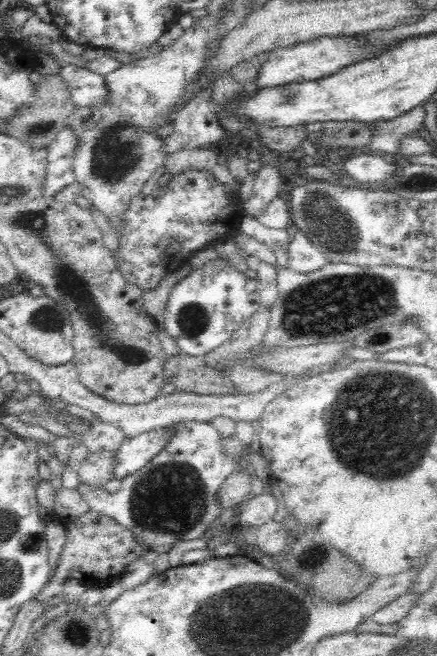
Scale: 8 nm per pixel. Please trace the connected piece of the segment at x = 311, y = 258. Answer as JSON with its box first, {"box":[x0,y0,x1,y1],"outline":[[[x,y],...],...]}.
{"box":[287,228,328,274],"outline":[[[294,228],[288,243],[287,257],[288,266],[300,274],[318,270],[328,263],[324,253],[320,252],[302,231]]]}

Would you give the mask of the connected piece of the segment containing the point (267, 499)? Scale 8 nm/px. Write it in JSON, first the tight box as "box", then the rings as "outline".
{"box":[237,489,277,529],"outline":[[[268,489],[259,496],[252,495],[237,508],[240,526],[246,529],[251,526],[262,526],[277,514],[277,499]]]}

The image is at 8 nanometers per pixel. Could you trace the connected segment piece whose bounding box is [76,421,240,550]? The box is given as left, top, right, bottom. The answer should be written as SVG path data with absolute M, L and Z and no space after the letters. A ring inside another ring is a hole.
M197 421L181 423L173 440L166 444L166 448L160 454L156 454L139 471L122 479L122 486L118 492L110 494L102 486L88 486L87 484L78 484L76 490L84 498L90 510L118 521L148 548L158 546L164 550L177 542L196 540L203 536L209 529L208 526L222 512L217 498L220 486L230 474L240 470L239 460L224 453L222 440L223 437L211 423Z

